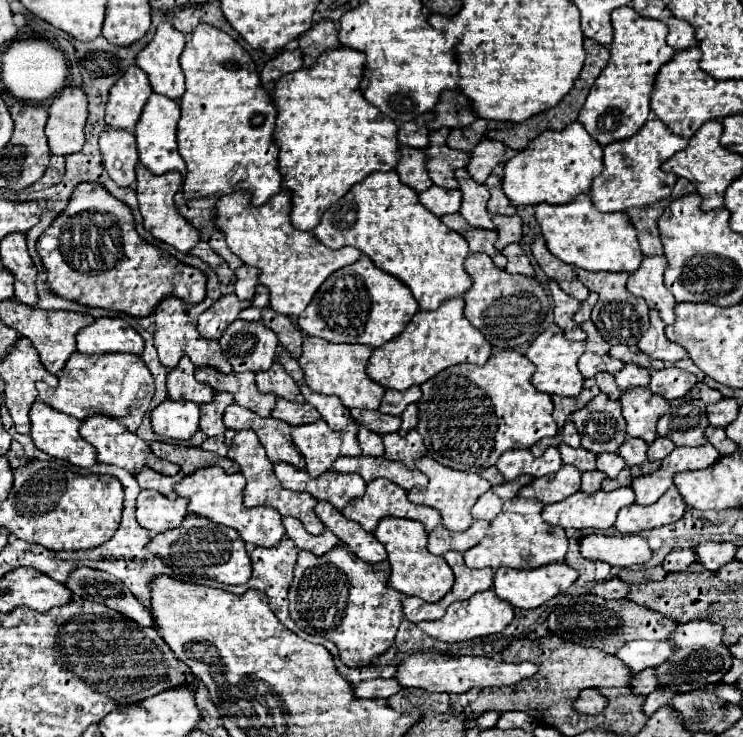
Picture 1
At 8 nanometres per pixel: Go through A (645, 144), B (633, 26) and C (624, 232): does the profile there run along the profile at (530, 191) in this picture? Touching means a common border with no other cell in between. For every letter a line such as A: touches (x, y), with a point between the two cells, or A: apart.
A: touches (600, 172)
B: touches (590, 134)
C: touches (563, 203)

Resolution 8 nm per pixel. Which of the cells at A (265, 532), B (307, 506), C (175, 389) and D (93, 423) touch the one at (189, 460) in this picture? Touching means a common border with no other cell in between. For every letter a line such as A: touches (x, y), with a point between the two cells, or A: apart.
A: touches (213, 465)
B: touches (234, 461)
C: apart
D: touches (162, 458)

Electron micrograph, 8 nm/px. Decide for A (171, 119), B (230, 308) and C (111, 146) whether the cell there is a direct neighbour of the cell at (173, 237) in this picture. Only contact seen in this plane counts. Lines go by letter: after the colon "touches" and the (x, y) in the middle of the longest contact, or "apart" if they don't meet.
A: touches (161, 173)
B: apart
C: touches (135, 174)

